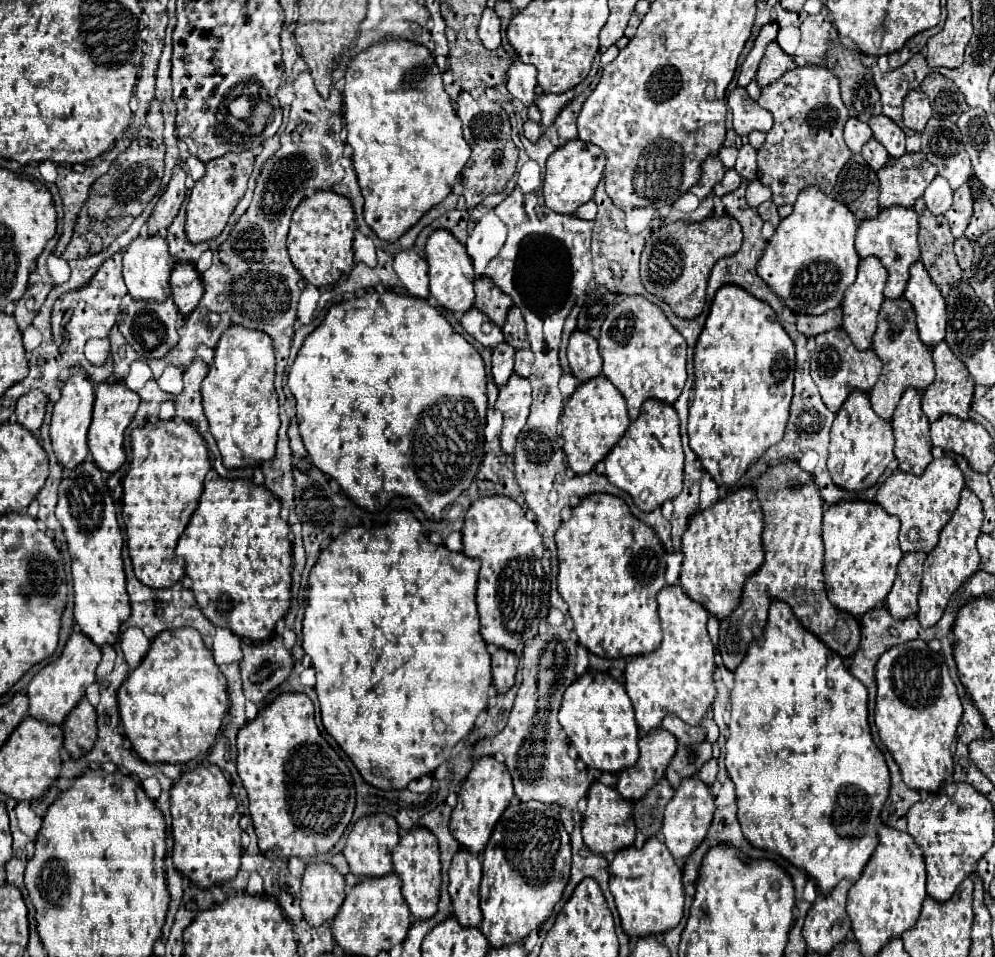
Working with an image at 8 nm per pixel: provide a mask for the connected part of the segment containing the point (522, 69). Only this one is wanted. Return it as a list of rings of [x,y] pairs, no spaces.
[[[515,59],[507,69],[507,89],[509,93],[523,101],[527,107],[535,101],[535,85],[537,85],[537,69],[521,59]]]

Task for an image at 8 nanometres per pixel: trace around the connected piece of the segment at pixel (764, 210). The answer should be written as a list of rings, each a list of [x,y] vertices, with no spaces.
[[[765,201],[765,203],[761,203],[761,205],[757,207],[757,213],[761,215],[763,221],[771,221],[773,225],[777,225],[777,223],[781,221],[779,215],[777,215],[777,207],[775,207],[773,201]]]

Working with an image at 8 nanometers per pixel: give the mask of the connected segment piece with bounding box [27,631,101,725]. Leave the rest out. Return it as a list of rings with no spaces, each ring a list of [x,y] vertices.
[[[73,631],[61,651],[61,655],[45,665],[41,671],[37,671],[27,687],[29,697],[29,713],[35,719],[43,719],[47,723],[61,725],[67,713],[79,703],[79,699],[85,695],[87,687],[95,681],[95,669],[101,661],[101,651],[87,635],[81,635],[81,631]]]

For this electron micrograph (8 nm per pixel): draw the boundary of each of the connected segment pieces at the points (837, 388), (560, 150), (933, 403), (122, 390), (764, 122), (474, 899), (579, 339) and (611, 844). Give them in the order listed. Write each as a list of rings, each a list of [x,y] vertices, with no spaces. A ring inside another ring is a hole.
[[[841,327],[837,331],[825,331],[823,335],[817,335],[815,339],[817,339],[817,347],[811,355],[811,377],[823,397],[823,403],[827,405],[827,409],[837,413],[853,389],[861,389],[865,393],[869,393],[873,389],[873,385],[877,383],[877,379],[881,375],[881,359],[875,355],[873,349],[859,351],[853,345],[847,331]]]
[[[571,139],[565,145],[557,147],[553,151],[553,155],[547,159],[547,171],[545,171],[545,179],[543,179],[545,205],[557,213],[567,213],[567,215],[575,213],[575,209],[579,205],[587,203],[593,197],[593,193],[601,181],[601,175],[605,171],[605,163],[607,163],[607,157],[603,155],[603,149],[595,147],[587,141]]]
[[[941,341],[939,345],[933,347],[931,351],[933,355],[933,361],[935,361],[935,371],[937,371],[937,377],[935,381],[923,391],[923,413],[927,415],[929,421],[935,421],[939,419],[943,413],[949,413],[949,415],[955,415],[955,417],[961,417],[961,419],[967,419],[967,411],[971,407],[971,399],[973,399],[973,379],[965,367],[963,361],[959,361],[953,351],[947,347],[945,341]]]
[[[123,381],[115,383],[97,383],[95,385],[95,407],[93,407],[93,421],[89,427],[89,451],[93,455],[95,465],[105,473],[115,473],[123,461],[123,431],[131,423],[137,407],[139,407],[139,395],[131,391]]]
[[[735,87],[729,93],[727,101],[733,113],[733,129],[737,135],[749,135],[751,131],[769,131],[773,127],[773,115],[759,107],[743,87]]]
[[[459,849],[459,855],[449,867],[449,893],[453,903],[453,915],[465,927],[479,927],[483,921],[479,909],[479,883],[481,883],[481,861],[479,855]]]
[[[583,331],[571,333],[567,345],[567,359],[569,359],[571,373],[581,383],[601,375],[601,355],[597,349],[597,339]]]
[[[595,781],[589,787],[587,799],[589,799],[589,807],[583,817],[583,839],[585,839],[587,847],[599,855],[615,853],[627,845],[631,847],[633,839],[635,839],[635,823],[631,817],[631,811],[633,811],[631,803],[625,801],[613,787],[607,787],[599,781]]]

